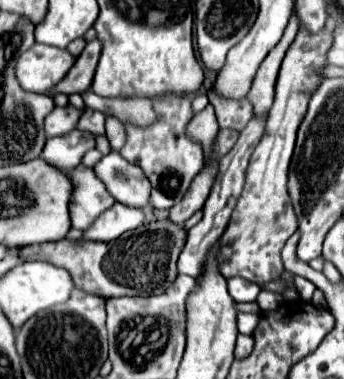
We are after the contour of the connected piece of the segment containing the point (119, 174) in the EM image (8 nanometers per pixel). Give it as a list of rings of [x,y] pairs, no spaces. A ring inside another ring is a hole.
[[[109,152],[95,164],[93,170],[117,202],[139,208],[147,206],[151,184],[137,164],[121,158],[119,152]]]

